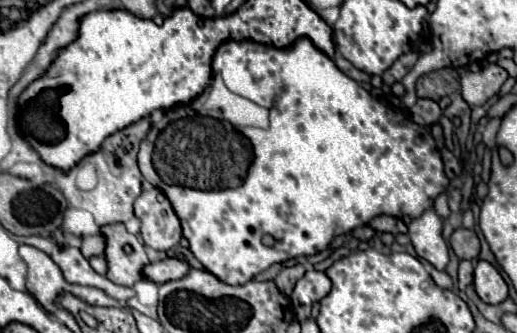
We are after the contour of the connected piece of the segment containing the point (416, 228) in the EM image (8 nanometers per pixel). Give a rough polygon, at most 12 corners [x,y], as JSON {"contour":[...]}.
{"contour":[[431,209],[409,223],[409,239],[421,259],[447,267],[441,219]]}

